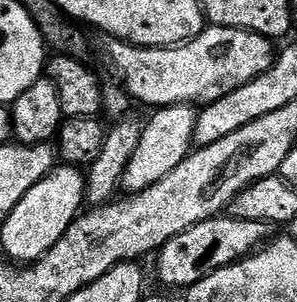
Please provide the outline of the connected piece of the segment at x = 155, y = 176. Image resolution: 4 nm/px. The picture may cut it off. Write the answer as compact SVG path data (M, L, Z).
M193 105L164 106L153 111L150 119L145 119L140 136L140 144L136 144L136 152L132 152L132 160L128 160L128 168L122 177L121 189L130 190L131 195L139 194L144 188L164 180L172 168L192 153L194 146L194 129L198 115Z

